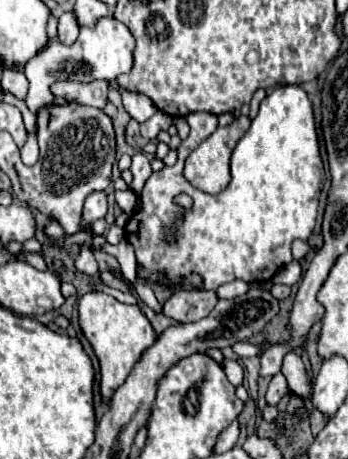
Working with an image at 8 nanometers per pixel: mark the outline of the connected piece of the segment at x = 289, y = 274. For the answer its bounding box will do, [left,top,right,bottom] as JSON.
[273,261,302,285]

